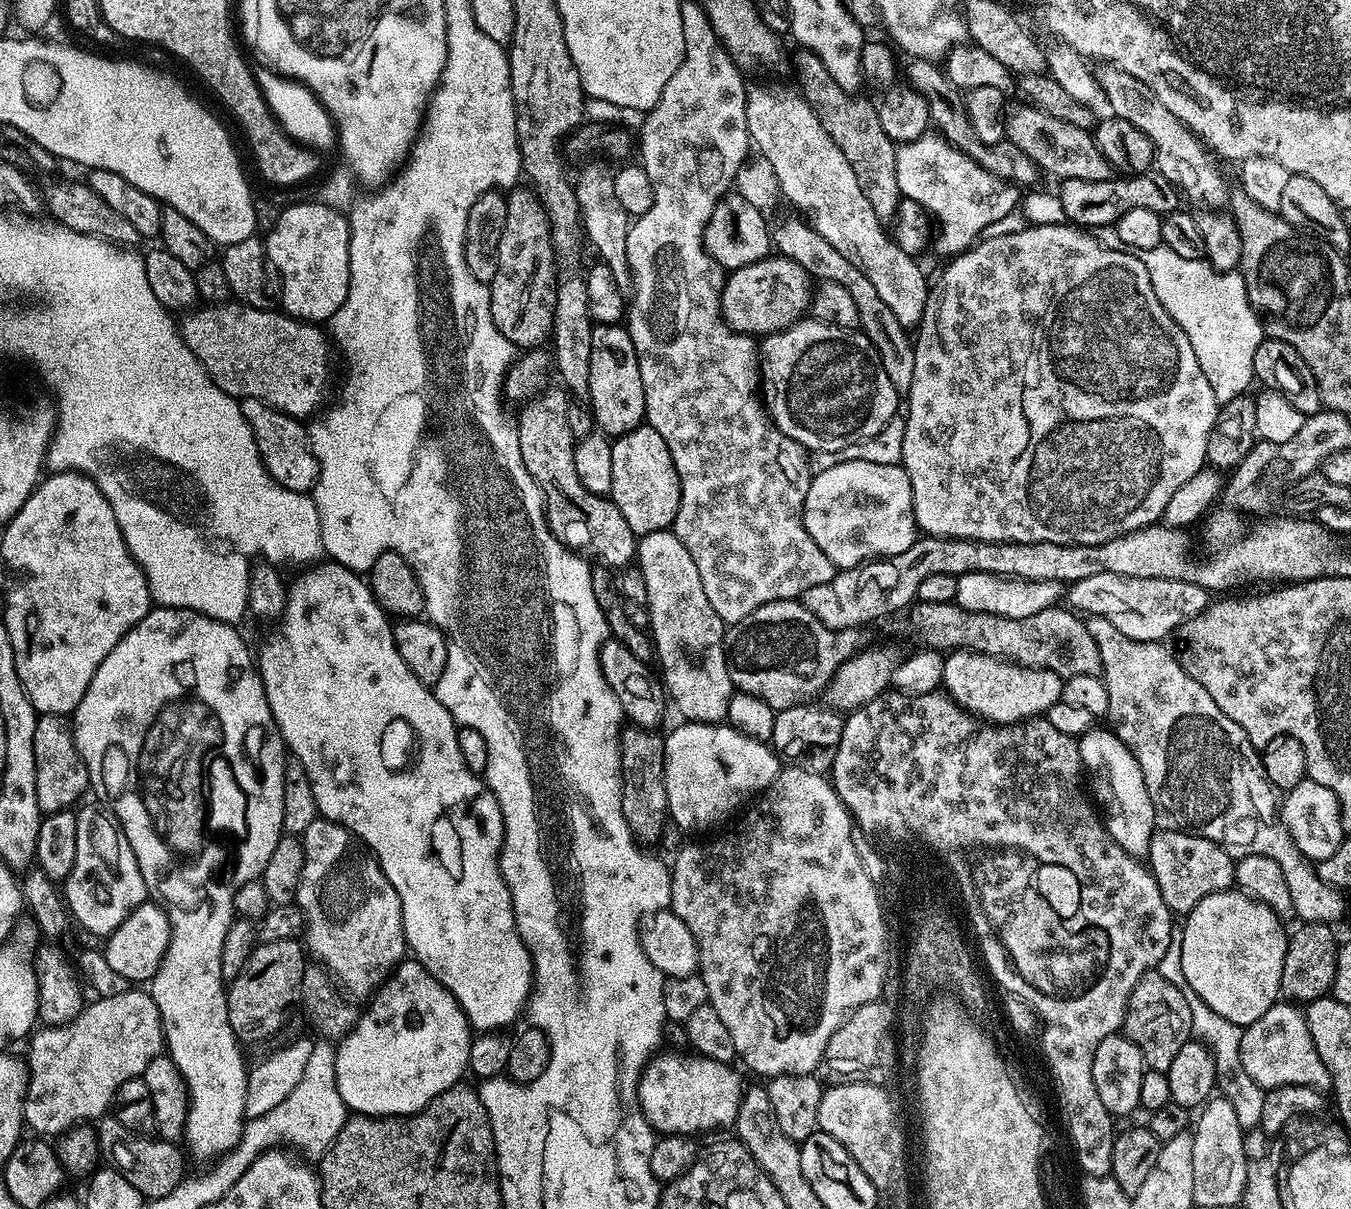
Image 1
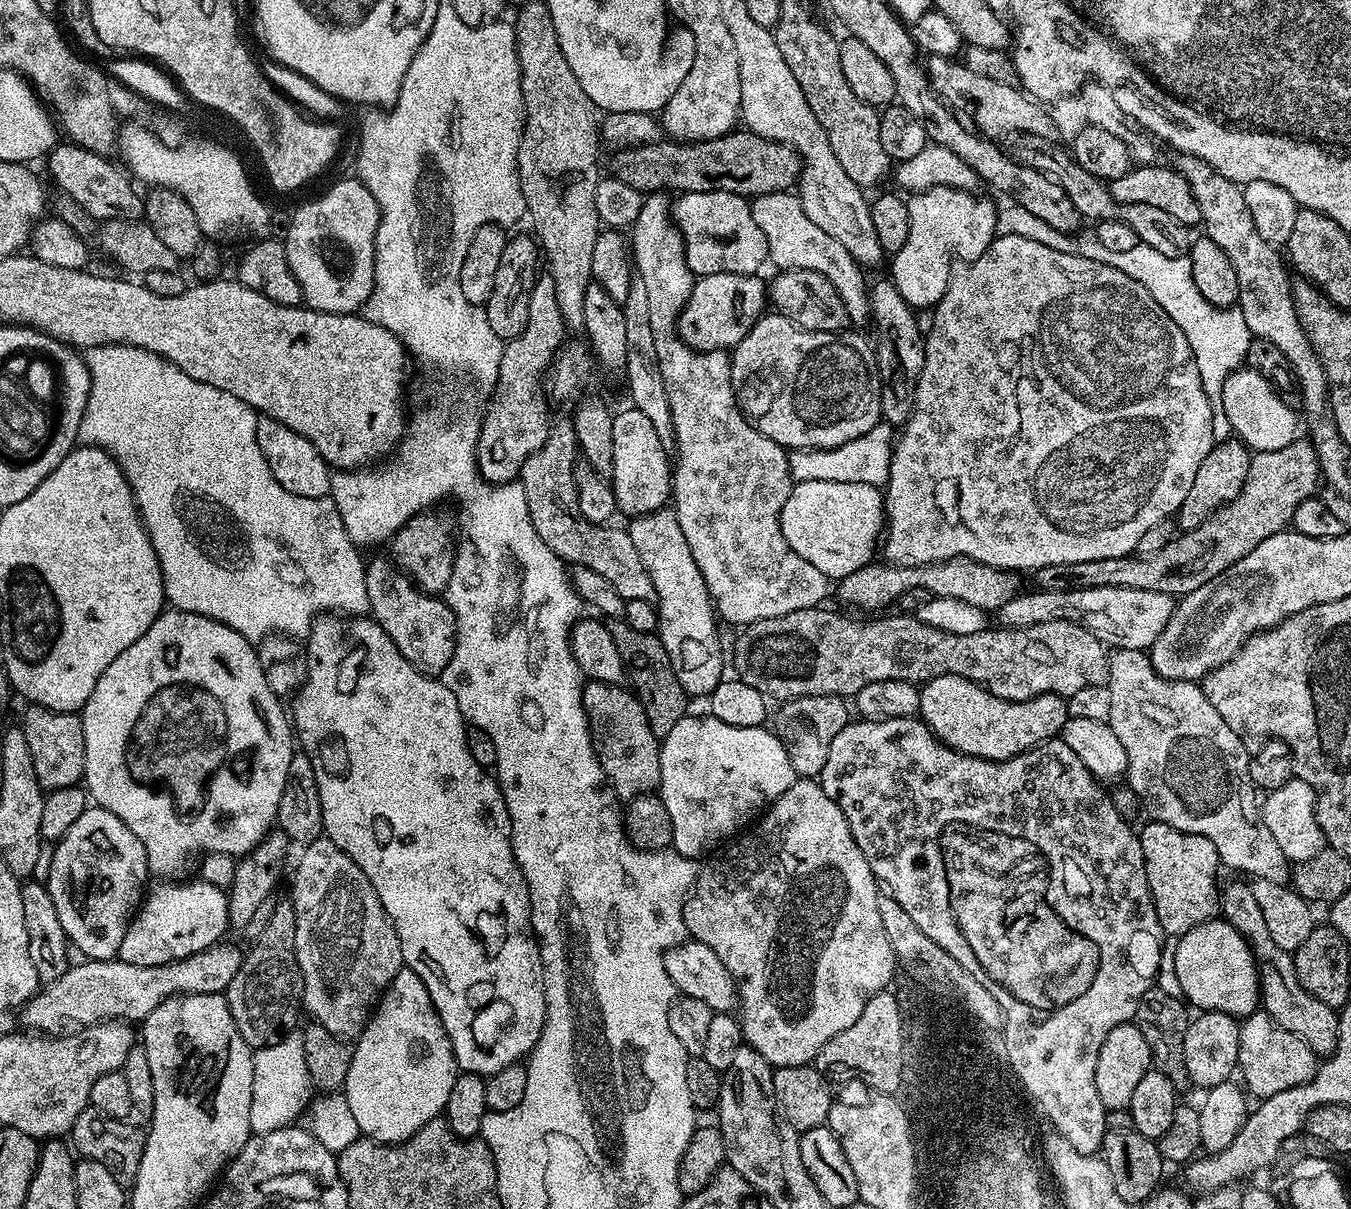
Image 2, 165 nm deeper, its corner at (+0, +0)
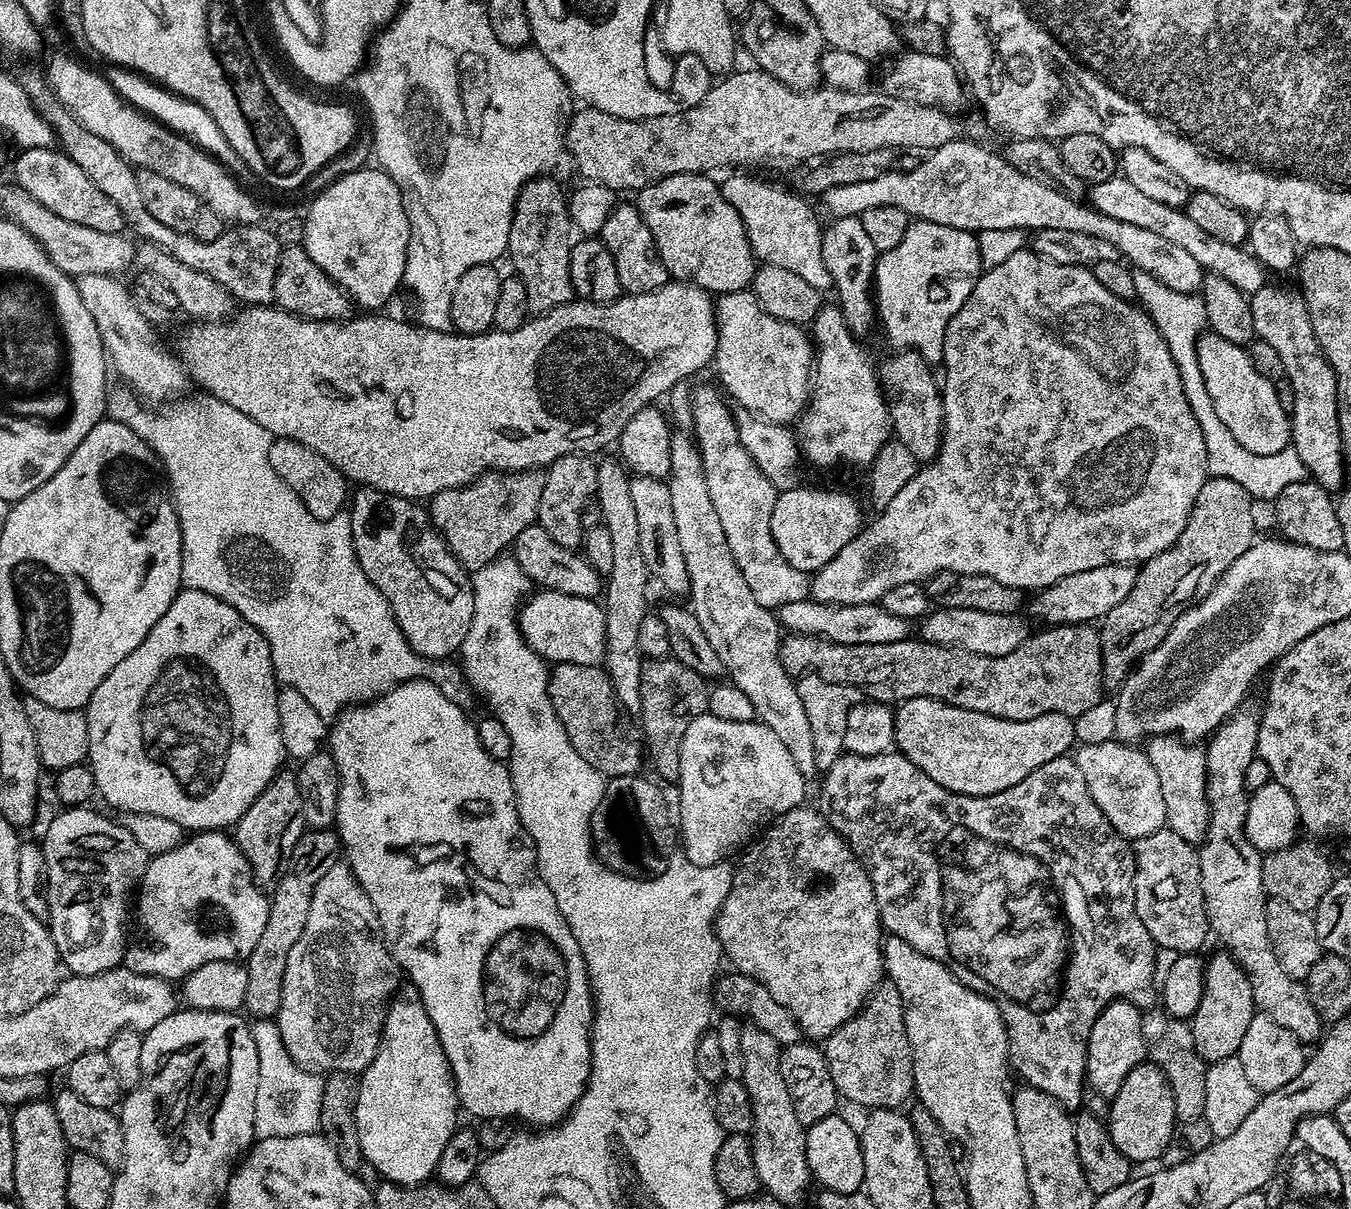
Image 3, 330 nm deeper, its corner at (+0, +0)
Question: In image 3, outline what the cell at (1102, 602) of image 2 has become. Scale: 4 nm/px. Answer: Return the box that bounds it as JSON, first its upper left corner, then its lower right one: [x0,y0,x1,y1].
[919,608,1030,658]

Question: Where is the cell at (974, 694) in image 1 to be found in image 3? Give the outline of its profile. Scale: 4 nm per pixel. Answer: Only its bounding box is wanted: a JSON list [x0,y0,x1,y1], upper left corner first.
[895,696,1077,796]

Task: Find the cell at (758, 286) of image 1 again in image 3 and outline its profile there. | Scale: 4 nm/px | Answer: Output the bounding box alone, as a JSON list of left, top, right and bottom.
[174,282,718,502]

